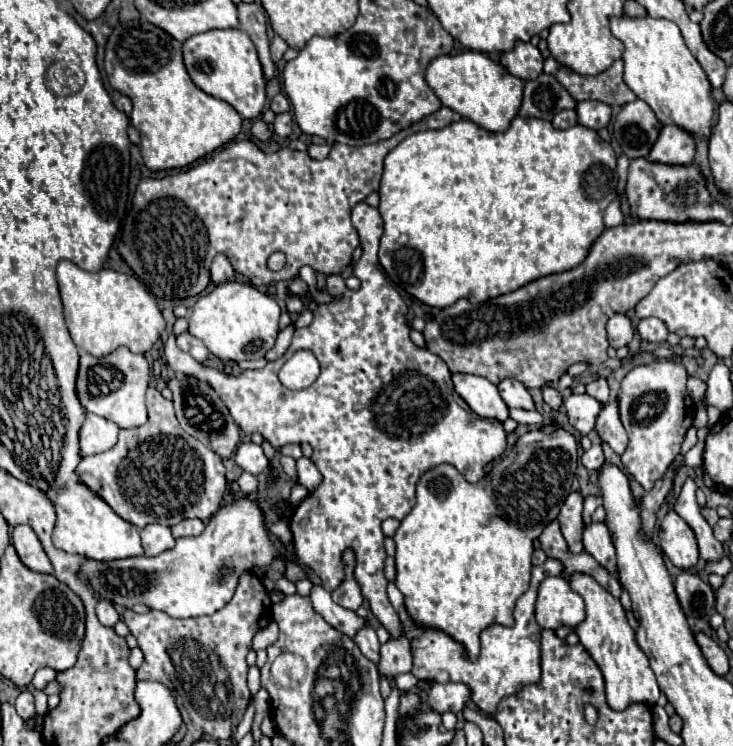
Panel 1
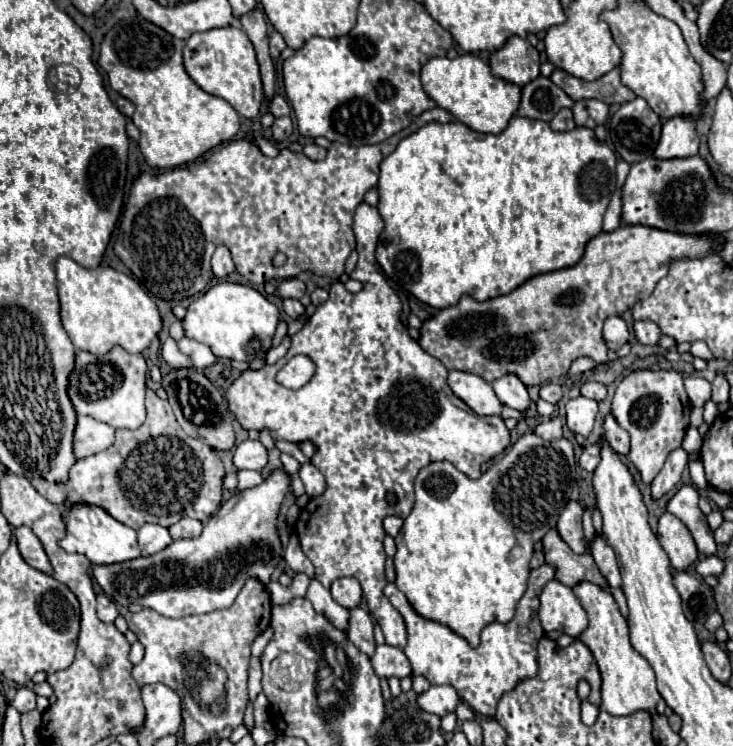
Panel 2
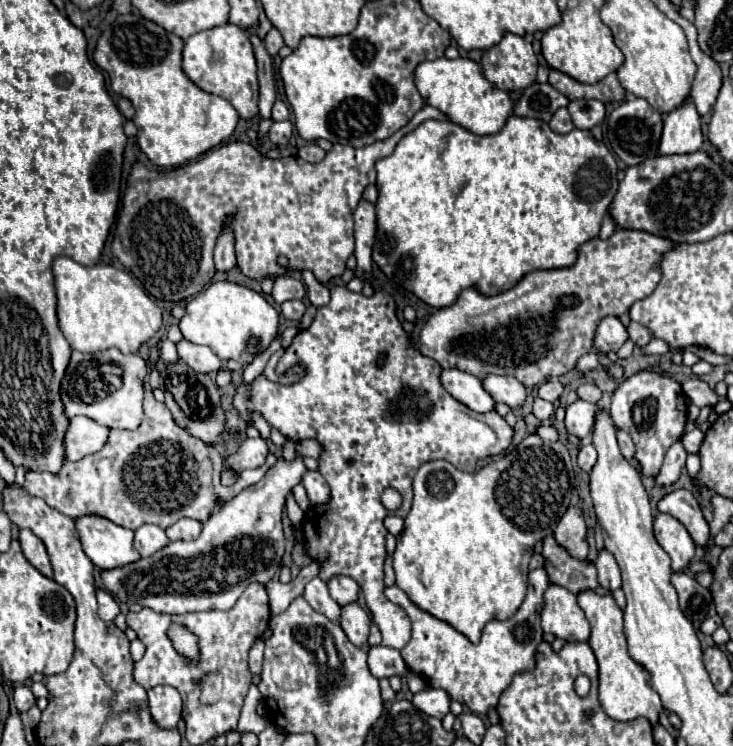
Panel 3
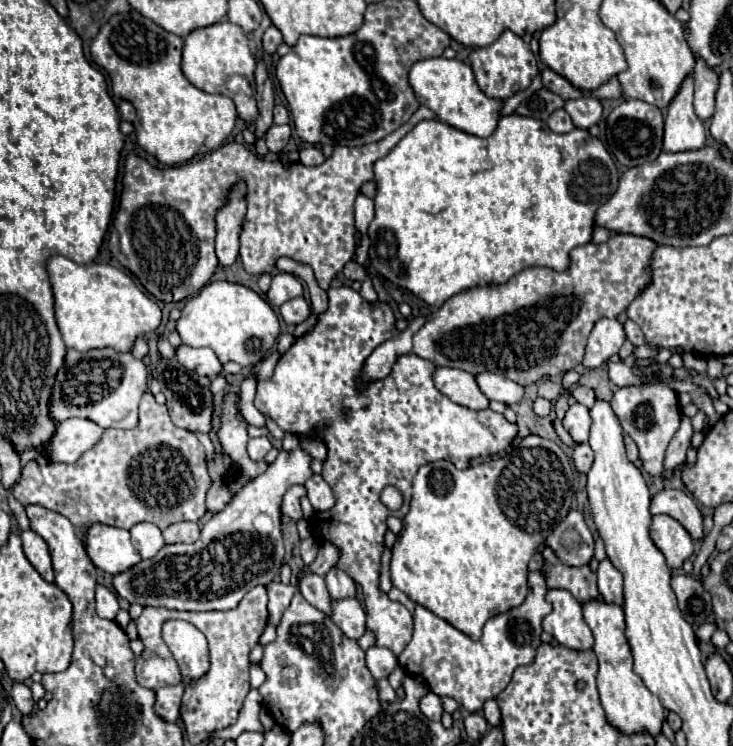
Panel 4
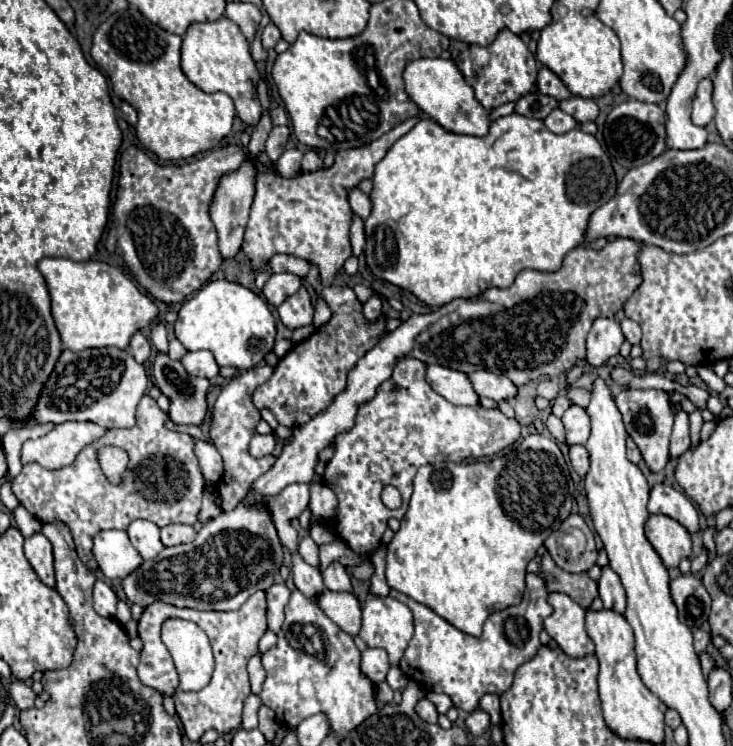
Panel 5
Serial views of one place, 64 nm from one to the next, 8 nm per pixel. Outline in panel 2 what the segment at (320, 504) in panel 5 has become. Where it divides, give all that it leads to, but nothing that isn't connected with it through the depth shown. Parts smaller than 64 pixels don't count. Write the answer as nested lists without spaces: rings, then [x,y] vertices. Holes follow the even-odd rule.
[[[302,464],[300,466],[300,478],[306,486],[306,494],[310,498],[318,498],[322,496],[322,492],[326,490],[326,482],[324,482],[324,476],[318,472],[316,466],[312,464]]]

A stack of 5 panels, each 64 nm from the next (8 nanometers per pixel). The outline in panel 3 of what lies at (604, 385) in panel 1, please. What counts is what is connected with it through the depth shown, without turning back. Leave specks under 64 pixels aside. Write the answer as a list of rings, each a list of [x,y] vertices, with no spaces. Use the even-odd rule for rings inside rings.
[[[590,382],[580,384],[578,390],[576,390],[576,394],[578,394],[580,400],[586,400],[586,402],[590,402],[590,404],[596,404],[596,402],[602,398],[602,392],[598,390],[598,386],[594,386],[594,384],[590,384]]]

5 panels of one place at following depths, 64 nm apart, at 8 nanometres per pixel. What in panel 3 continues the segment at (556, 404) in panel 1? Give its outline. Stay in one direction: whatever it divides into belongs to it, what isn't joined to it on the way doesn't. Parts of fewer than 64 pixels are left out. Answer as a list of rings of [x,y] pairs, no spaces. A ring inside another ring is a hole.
[[[548,380],[548,382],[540,384],[538,396],[544,398],[544,400],[548,400],[548,402],[558,402],[562,390],[564,390],[564,386],[562,386],[558,380]]]

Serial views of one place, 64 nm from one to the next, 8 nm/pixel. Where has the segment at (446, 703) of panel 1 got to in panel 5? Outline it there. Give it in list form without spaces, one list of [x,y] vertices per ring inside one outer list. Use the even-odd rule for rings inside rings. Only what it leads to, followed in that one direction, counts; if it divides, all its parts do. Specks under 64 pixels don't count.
[[[426,698],[424,700],[420,700],[418,704],[416,704],[416,714],[424,720],[424,722],[428,722],[428,724],[436,724],[436,718],[438,718],[438,712],[436,712],[436,708],[434,708],[434,704],[432,702],[428,702]]]

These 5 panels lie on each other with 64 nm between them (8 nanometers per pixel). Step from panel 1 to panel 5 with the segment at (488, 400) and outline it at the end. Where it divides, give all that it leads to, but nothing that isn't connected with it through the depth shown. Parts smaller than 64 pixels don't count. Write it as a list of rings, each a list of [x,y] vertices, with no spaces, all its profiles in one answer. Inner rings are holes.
[[[426,366],[426,382],[434,392],[444,396],[452,404],[478,406],[478,394],[472,384],[468,384],[468,376],[464,372],[456,372],[444,366]]]

